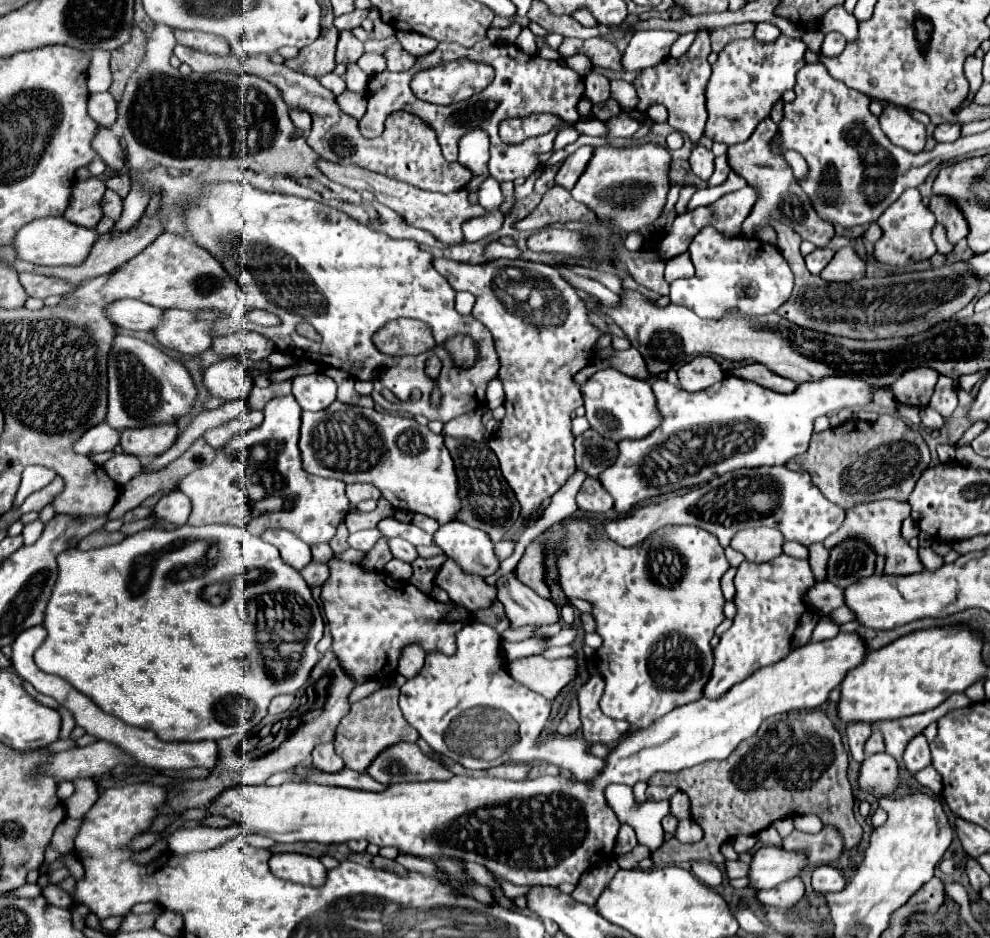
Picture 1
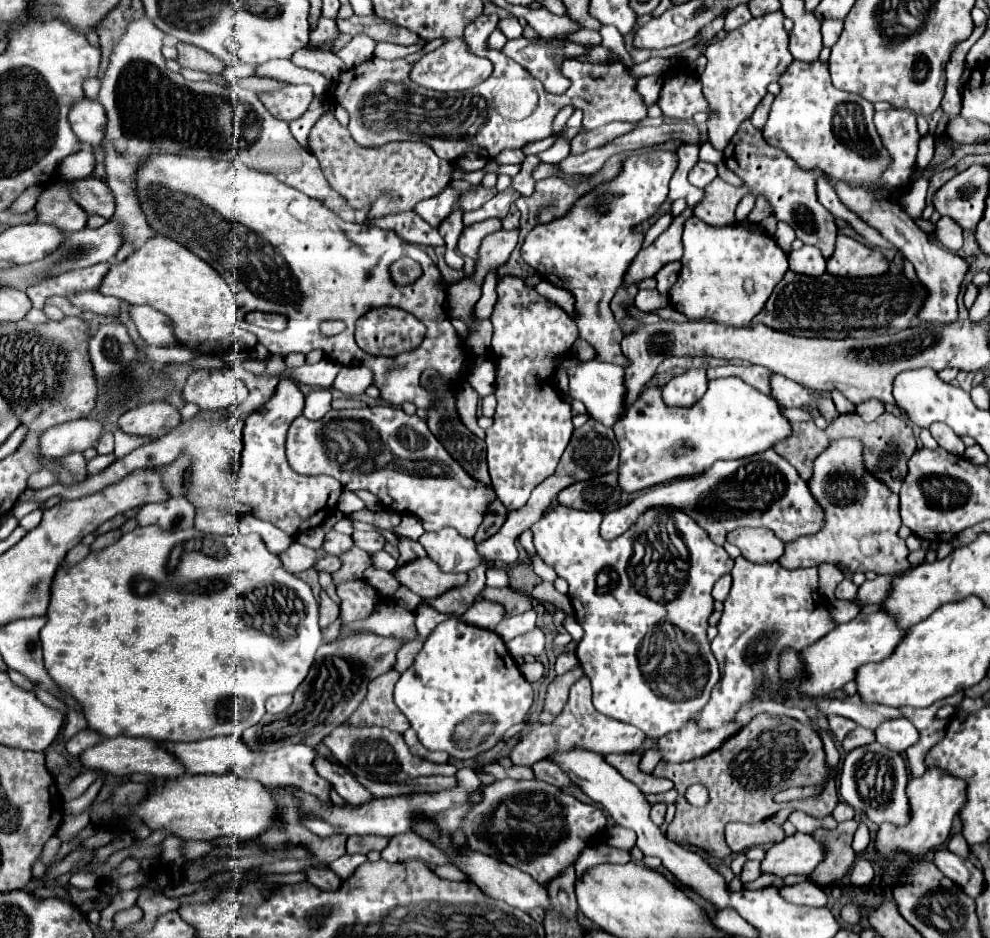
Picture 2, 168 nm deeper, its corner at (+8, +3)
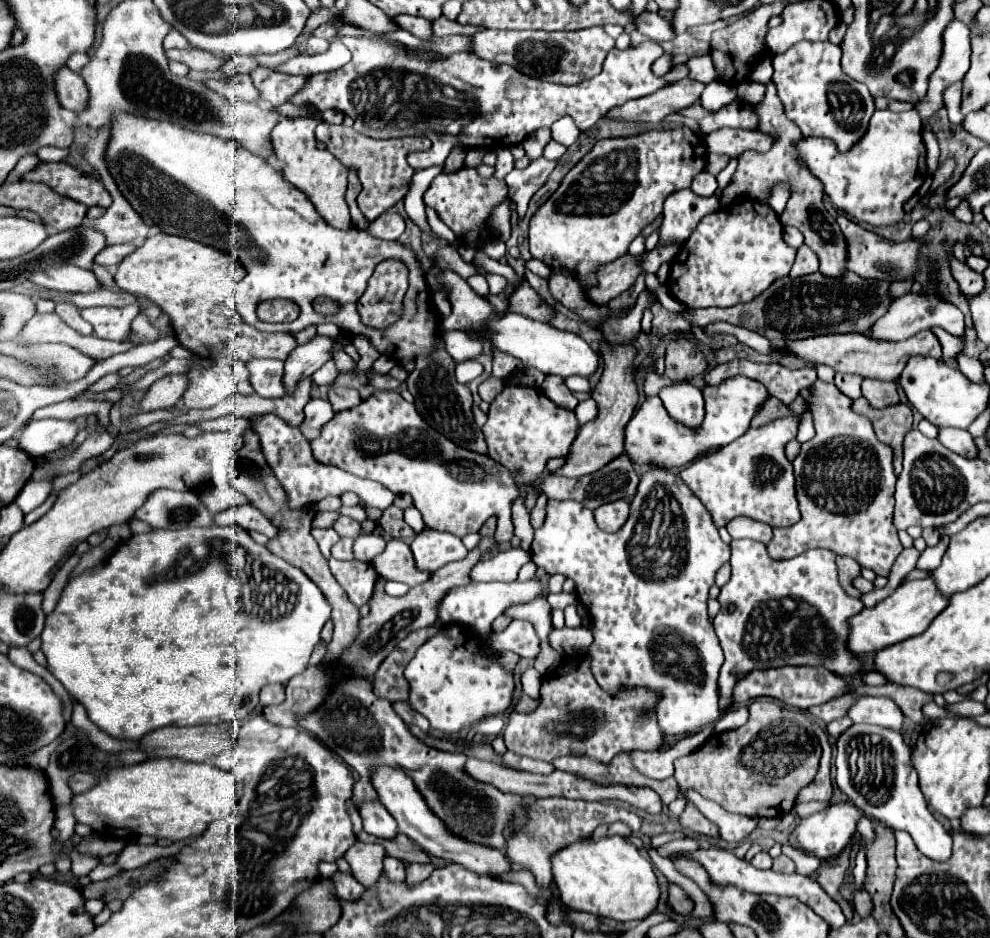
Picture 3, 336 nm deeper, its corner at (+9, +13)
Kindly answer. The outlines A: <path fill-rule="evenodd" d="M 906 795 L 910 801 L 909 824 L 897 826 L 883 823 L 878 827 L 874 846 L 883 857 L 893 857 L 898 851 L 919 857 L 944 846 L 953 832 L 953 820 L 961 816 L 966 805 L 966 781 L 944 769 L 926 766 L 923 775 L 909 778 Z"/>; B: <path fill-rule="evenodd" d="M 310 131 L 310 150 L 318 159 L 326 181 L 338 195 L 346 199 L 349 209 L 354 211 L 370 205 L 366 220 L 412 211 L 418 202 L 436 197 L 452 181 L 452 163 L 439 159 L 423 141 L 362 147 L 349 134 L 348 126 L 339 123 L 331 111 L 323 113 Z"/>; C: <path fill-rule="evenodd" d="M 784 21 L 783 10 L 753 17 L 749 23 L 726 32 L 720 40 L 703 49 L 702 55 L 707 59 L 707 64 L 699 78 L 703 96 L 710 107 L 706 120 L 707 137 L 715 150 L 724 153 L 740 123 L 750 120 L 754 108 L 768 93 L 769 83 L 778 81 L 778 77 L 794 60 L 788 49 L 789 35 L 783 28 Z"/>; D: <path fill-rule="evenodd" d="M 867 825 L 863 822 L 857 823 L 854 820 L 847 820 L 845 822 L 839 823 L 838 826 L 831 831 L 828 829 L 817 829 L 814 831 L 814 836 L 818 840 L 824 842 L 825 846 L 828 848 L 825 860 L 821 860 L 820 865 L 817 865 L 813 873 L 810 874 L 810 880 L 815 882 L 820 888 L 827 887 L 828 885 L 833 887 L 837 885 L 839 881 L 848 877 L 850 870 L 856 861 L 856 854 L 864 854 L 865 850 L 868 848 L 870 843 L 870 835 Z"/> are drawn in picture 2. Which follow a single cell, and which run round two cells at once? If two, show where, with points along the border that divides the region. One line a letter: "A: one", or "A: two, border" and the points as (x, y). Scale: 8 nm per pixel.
A: one
B: one
C: one
D: two, border (858, 824), (851, 842), (851, 848), (856, 853)

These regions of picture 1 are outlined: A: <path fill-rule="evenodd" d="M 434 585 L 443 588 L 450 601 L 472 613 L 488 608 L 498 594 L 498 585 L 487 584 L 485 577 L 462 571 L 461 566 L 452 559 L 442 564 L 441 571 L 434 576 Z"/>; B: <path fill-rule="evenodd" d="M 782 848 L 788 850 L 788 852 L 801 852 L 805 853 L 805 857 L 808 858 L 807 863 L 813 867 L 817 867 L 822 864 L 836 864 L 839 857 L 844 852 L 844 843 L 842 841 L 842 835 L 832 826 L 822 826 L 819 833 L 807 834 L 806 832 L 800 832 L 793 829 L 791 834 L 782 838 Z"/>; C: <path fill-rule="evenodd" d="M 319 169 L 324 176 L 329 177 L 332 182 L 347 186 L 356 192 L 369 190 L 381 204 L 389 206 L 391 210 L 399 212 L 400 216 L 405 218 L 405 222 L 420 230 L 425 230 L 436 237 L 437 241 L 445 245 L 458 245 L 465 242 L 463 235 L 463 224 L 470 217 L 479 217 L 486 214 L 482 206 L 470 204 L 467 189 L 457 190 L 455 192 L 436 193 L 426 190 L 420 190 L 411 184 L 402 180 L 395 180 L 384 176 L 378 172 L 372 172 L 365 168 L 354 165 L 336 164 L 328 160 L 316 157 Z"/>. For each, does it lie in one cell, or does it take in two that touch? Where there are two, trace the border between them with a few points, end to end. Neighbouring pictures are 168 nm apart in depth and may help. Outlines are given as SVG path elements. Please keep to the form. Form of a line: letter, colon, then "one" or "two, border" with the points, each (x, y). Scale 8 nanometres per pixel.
A: one
B: one
C: one

